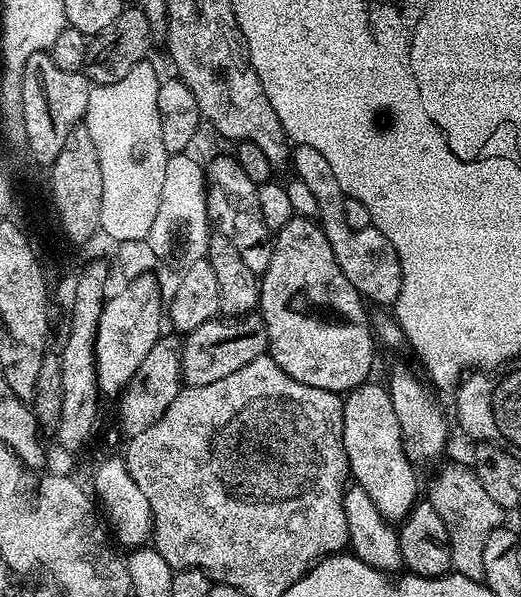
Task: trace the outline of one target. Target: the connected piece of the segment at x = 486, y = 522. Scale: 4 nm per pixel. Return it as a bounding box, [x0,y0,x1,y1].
[426,465,505,581]

